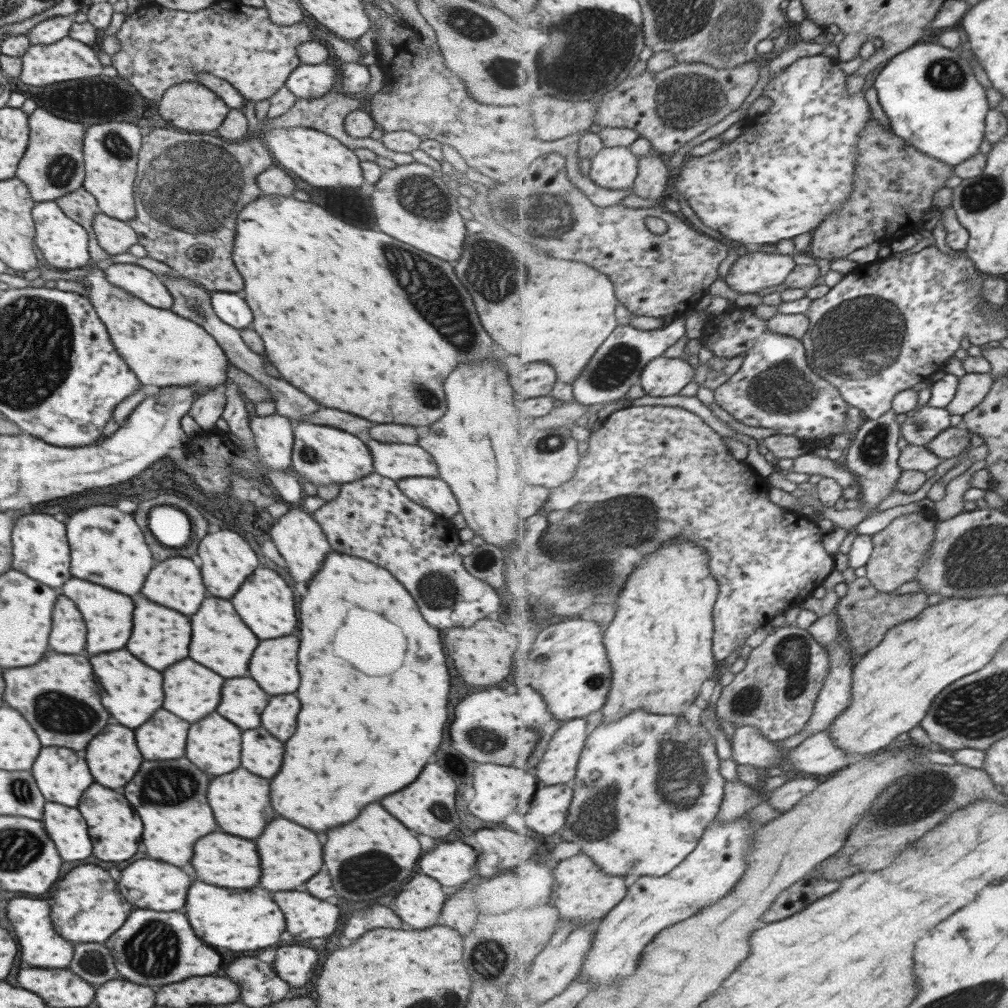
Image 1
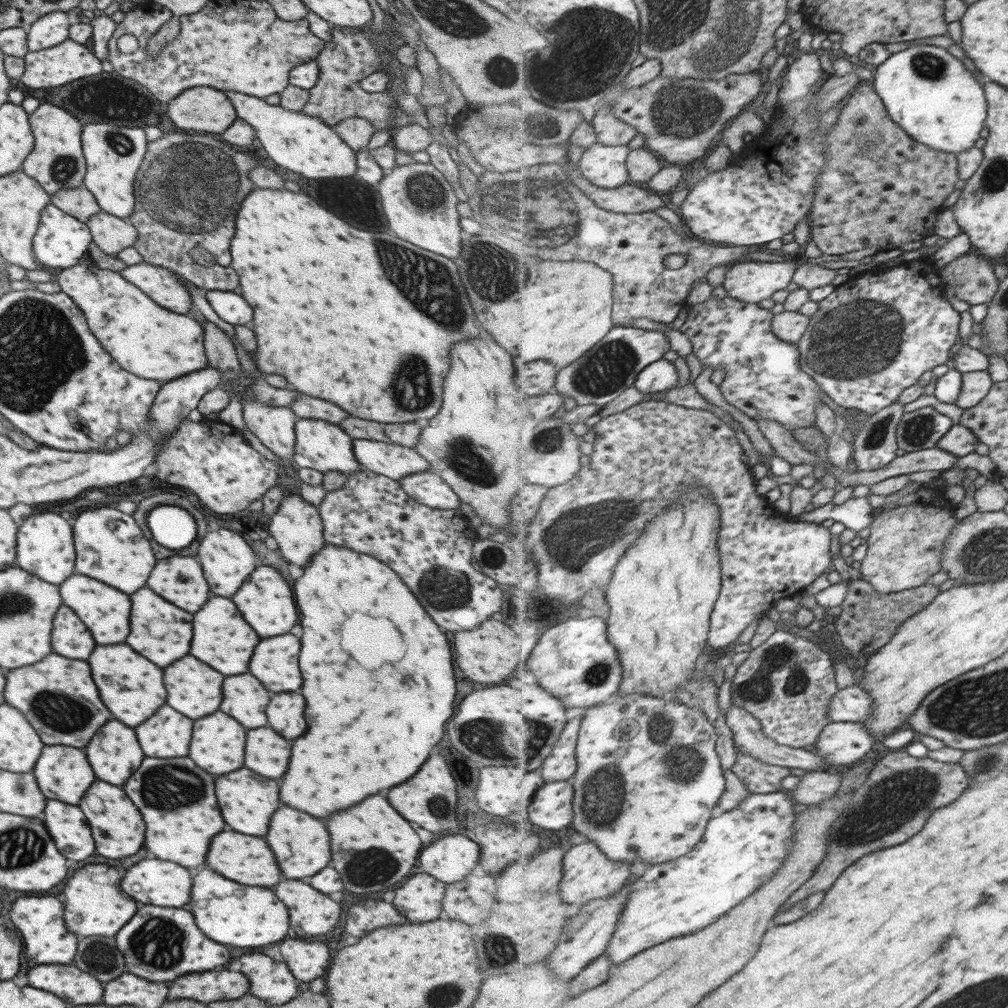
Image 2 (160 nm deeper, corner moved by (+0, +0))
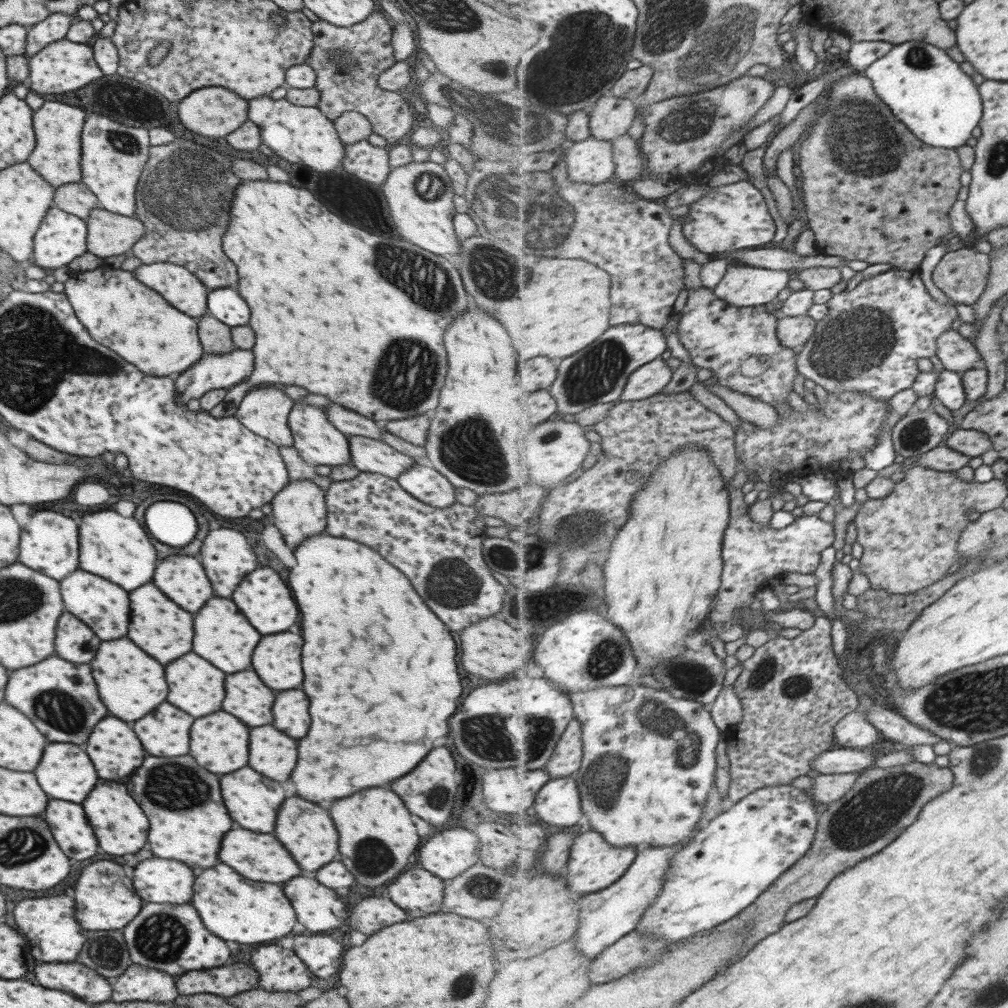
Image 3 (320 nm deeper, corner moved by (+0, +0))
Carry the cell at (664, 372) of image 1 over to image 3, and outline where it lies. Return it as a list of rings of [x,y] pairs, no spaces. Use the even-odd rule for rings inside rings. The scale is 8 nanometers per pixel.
[[[661,357],[656,358],[653,362],[640,366],[629,377],[619,401],[639,401],[658,395],[671,382],[671,378],[673,378],[673,369],[669,368],[667,362]]]

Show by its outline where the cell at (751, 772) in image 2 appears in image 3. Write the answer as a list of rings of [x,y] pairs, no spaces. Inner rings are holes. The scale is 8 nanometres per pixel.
[[[824,614],[817,615],[816,623],[809,630],[792,639],[771,638],[742,664],[743,672],[733,687],[741,699],[744,719],[723,731],[732,767],[729,797],[736,803],[763,787],[793,786],[795,778],[813,772],[814,760],[836,747],[836,724],[857,710],[860,697],[841,678],[843,668],[831,644],[831,620]]]

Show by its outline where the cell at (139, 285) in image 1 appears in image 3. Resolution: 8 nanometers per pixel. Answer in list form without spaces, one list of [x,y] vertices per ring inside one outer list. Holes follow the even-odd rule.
[[[153,262],[142,264],[131,272],[141,284],[156,290],[173,308],[181,310],[183,314],[191,318],[207,314],[208,290],[184,266]]]

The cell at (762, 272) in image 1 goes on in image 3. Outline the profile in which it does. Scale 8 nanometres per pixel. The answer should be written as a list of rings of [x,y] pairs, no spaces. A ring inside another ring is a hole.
[[[732,263],[727,268],[724,277],[713,288],[714,293],[721,299],[736,307],[753,307],[769,302],[775,302],[791,280],[789,270],[771,270],[756,268],[750,265],[734,266]]]

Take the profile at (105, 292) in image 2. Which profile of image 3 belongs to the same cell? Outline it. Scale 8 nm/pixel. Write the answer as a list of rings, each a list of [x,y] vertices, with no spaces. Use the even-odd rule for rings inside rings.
[[[112,266],[107,268],[96,267],[91,271],[70,273],[69,278],[63,284],[64,289],[62,293],[68,298],[77,320],[85,327],[88,335],[95,342],[106,346],[110,351],[113,350],[115,354],[119,354],[123,360],[127,360],[129,364],[133,364],[137,370],[141,370],[141,372],[144,372],[146,375],[153,375],[154,377],[177,376],[180,372],[187,370],[194,362],[197,362],[199,357],[204,354],[198,339],[197,328],[195,328],[196,318],[191,320],[190,316],[187,316],[186,314],[179,312],[176,308],[173,308],[156,290],[151,290],[148,286],[141,284],[141,282],[134,277],[134,274],[131,271],[123,271],[120,268],[113,269]]]

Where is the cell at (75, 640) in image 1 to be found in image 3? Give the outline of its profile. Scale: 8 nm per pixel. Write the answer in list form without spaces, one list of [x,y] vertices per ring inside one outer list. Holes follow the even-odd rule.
[[[63,612],[57,620],[55,630],[55,654],[67,662],[75,664],[87,664],[95,650],[97,650],[99,638],[77,618],[73,618],[69,612]]]

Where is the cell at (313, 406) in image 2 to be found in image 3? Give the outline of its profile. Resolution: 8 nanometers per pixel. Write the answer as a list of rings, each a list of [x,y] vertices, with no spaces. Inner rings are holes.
[[[333,403],[323,410],[328,421],[344,435],[381,438],[379,428],[371,420],[367,420],[367,418],[363,418],[359,414],[353,414],[353,412],[349,412],[341,405]]]

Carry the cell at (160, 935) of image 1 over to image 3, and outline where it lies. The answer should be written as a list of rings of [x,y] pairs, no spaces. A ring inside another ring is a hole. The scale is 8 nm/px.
[[[145,904],[141,912],[121,929],[123,940],[129,954],[130,964],[149,966],[163,970],[167,974],[183,974],[185,970],[201,970],[221,966],[229,958],[229,948],[225,942],[205,930],[197,912],[187,906],[157,906]]]

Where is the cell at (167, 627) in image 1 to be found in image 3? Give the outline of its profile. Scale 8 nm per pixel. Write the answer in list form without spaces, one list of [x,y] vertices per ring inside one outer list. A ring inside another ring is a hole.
[[[145,584],[129,592],[129,608],[131,608],[131,618],[129,618],[127,638],[135,646],[145,650],[151,658],[155,658],[161,664],[167,664],[191,650],[191,636],[193,636],[191,614],[181,610],[169,598],[165,598],[153,584]]]

